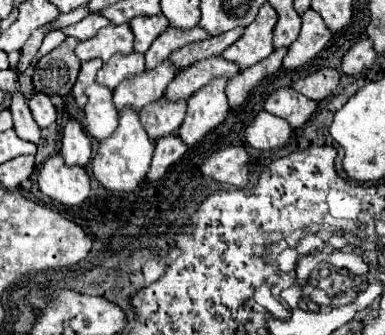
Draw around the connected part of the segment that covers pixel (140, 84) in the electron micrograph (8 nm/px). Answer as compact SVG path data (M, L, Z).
M165 60L161 62L161 66L155 66L153 70L145 70L137 78L129 78L129 82L121 82L121 86L113 90L113 102L117 110L123 110L125 106L131 106L133 110L141 110L145 104L163 98L165 88L175 78L175 74L177 74L177 66Z

